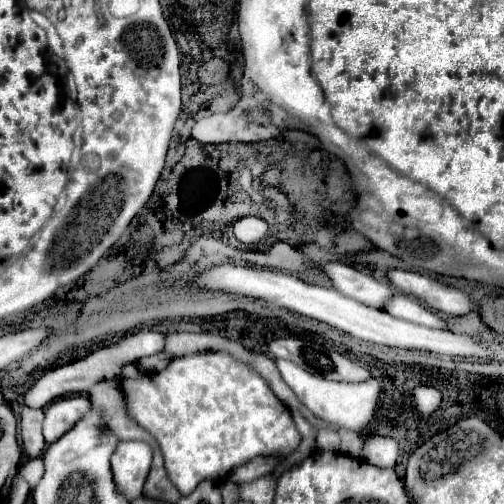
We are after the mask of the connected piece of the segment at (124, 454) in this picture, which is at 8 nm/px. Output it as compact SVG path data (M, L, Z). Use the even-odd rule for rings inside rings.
M118 441L110 459L116 489L128 501L140 497L140 479L146 479L152 465L152 449L144 441Z

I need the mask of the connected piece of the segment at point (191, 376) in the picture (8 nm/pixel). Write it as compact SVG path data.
M224 351L176 357L158 373L144 375L142 379L122 379L120 387L124 391L128 417L156 437L168 479L182 495L192 493L200 481L224 481L232 469L254 457L288 457L298 449L298 441L302 439L288 407L272 393L266 379Z

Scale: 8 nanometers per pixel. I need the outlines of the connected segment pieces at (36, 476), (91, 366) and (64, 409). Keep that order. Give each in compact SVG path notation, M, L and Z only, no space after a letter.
M30 459L22 465L22 473L26 473L26 481L30 483L30 487L36 487L38 481L44 475L44 461L42 459Z
M142 329L142 331L136 331L136 333L130 333L126 335L120 343L116 345L110 345L110 347L102 347L94 353L90 353L88 357L80 359L80 361L74 361L74 363L68 363L68 365L62 365L58 369L52 369L48 371L42 379L38 379L34 383L34 387L26 393L24 401L28 407L44 407L48 405L52 399L56 397L62 397L66 393L82 393L82 391L88 391L94 383L98 381L116 381L120 379L120 369L122 365L126 363L136 363L138 359L142 357L150 357L150 355L156 355L164 351L164 335L158 333L158 331L150 331L150 329Z
M64 397L50 403L46 409L46 419L44 419L46 443L50 445L58 441L88 413L90 413L90 401L86 397Z

